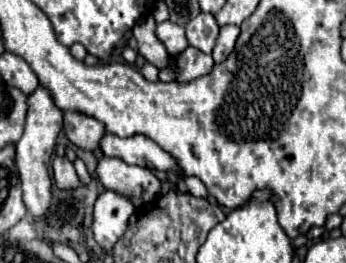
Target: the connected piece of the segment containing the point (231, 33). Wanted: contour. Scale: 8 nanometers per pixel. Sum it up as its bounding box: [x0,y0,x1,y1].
[212,26,240,62]

